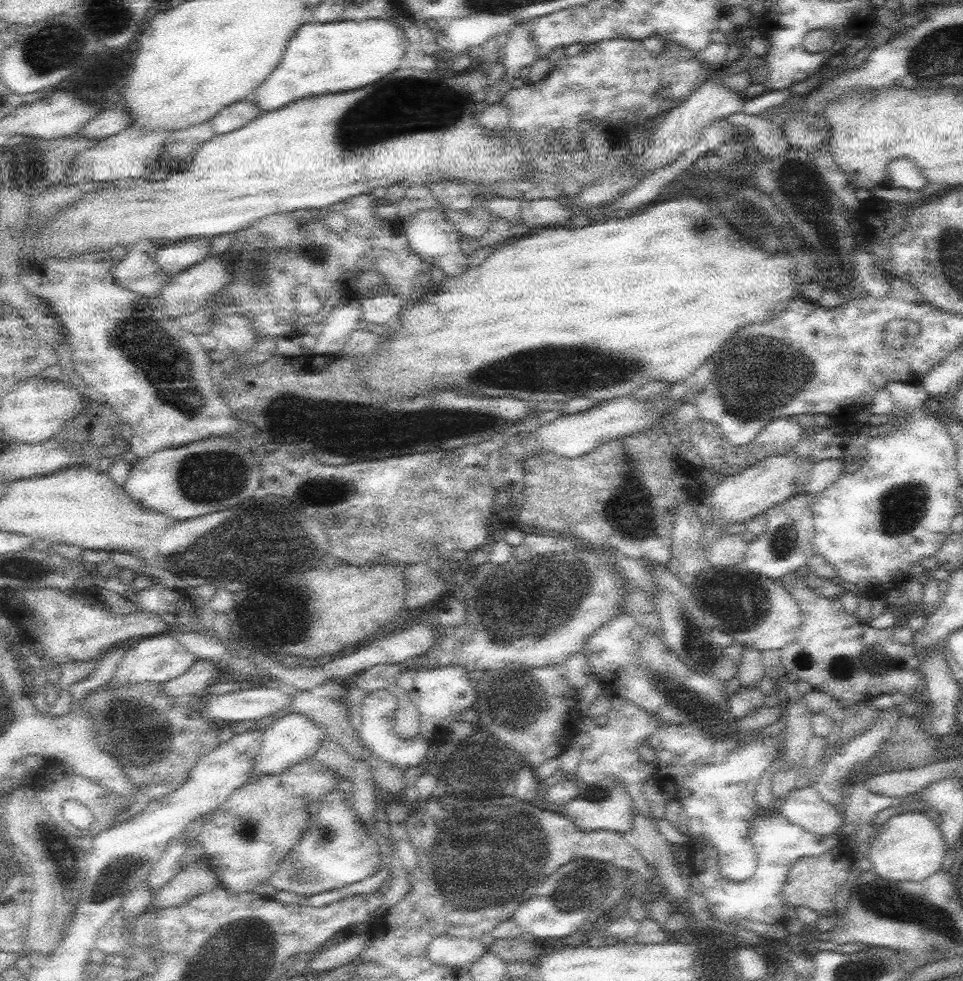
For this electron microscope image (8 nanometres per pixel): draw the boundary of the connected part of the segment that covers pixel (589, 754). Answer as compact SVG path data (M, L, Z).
M622 696L612 698L612 708L607 712L608 722L604 726L580 726L580 730L588 730L592 734L592 745L583 750L581 761L575 770L576 780L580 783L594 784L603 778L615 776L629 792L629 796L635 803L636 811L650 817L665 836L665 839L672 845L672 852L686 845L691 837L682 834L680 829L672 826L668 820L656 818L650 812L649 802L644 796L643 784L653 776L656 767L654 763L646 763L640 758L638 748L642 744L648 744L649 736L659 730L661 720L653 715L653 712L646 712L638 705L628 701Z

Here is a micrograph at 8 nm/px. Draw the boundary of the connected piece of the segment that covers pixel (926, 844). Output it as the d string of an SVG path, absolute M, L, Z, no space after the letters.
M917 810L894 815L876 829L877 835L872 840L868 858L878 876L892 882L922 882L940 870L947 846L932 813Z

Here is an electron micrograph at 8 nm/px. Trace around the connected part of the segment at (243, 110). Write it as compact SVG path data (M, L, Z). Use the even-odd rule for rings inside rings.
M249 97L224 107L214 118L213 127L216 135L223 135L238 130L259 116L260 107Z

